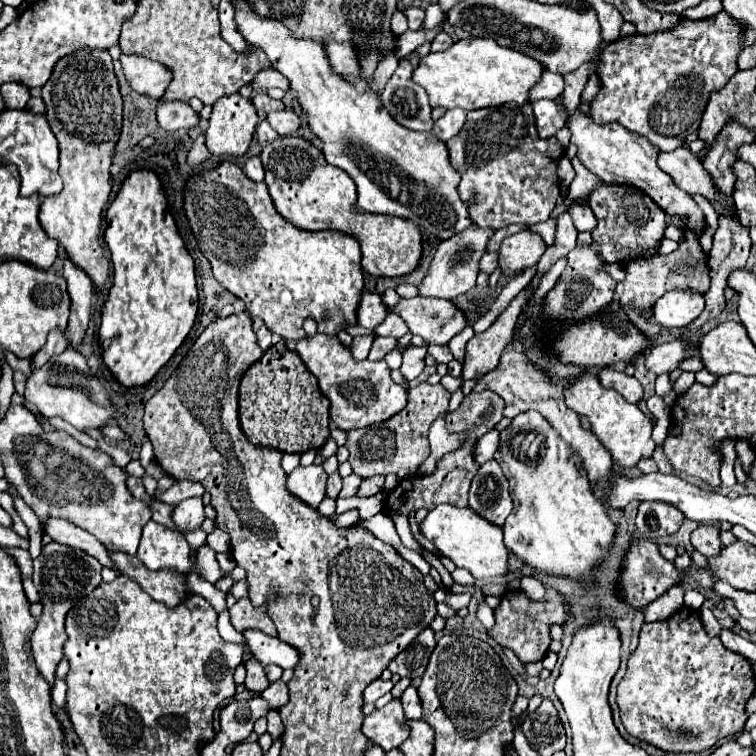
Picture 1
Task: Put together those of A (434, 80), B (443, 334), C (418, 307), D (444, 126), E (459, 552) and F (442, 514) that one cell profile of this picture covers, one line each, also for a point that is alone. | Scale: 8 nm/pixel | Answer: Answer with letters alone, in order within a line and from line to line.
A
B C
D
E F

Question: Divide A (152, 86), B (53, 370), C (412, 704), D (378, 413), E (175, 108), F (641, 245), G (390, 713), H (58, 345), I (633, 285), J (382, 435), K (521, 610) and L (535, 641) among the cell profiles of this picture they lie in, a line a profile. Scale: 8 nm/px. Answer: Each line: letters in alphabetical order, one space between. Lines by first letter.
A
B
C
D
E
F
G
H
I
J
K L

